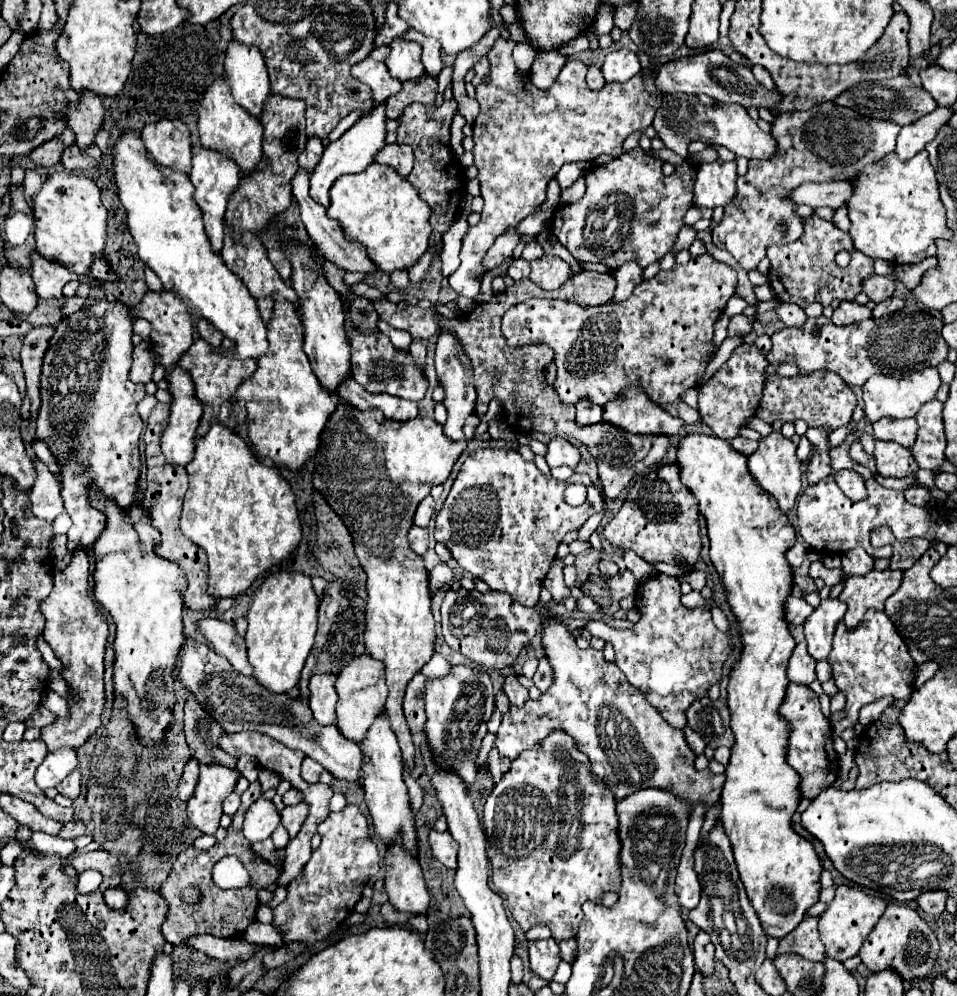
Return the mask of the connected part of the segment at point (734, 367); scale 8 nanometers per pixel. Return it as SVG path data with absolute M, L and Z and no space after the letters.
M742 342L730 356L730 360L704 384L698 388L698 412L702 422L714 432L714 436L732 440L738 436L740 428L748 424L752 416L756 416L762 390L764 390L764 374L768 360L754 346Z

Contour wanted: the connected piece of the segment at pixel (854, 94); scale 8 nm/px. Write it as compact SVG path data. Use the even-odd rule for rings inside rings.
M904 74L896 76L892 80L872 80L872 82L860 82L852 88L848 88L846 92L842 92L834 104L846 104L848 108L854 108L856 112L870 116L870 118L884 118L884 120L892 120L898 126L908 126L914 124L920 116L930 114L936 108L936 102L932 100L932 96L928 96L928 92L916 88Z

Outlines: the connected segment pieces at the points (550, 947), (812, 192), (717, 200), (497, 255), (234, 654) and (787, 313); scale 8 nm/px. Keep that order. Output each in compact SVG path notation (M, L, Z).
M554 938L532 940L528 942L528 954L530 954L532 972L544 980L552 980L560 962L560 948L556 940Z
M846 180L836 182L822 182L822 184L800 184L798 188L788 194L788 198L794 204L806 204L812 208L828 206L828 208L840 208L844 202L852 196L852 184Z
M716 160L698 166L694 184L694 204L704 208L724 208L736 196L736 162Z
M510 228L508 232L504 232L504 234L492 244L492 248L486 252L486 256L484 256L484 260L482 260L484 272L494 270L494 268L500 266L506 258L510 258L514 246L518 244L518 240L520 240L520 236L518 236L518 232L516 232L514 228Z
M202 620L198 622L198 632L206 638L206 642L222 656L228 658L228 662L244 676L252 676L252 666L248 664L246 654L246 642L236 632L234 624L228 624L224 620Z
M778 302L776 314L778 314L778 318L780 318L786 326L792 326L792 328L794 328L794 326L804 326L804 322L806 322L806 318L808 318L800 306L788 304L788 302Z

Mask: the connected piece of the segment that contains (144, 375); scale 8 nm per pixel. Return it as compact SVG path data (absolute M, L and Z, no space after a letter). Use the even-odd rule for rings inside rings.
M142 340L132 350L130 380L132 382L148 384L152 380L152 372L154 372L154 356L152 356L152 350L150 350L150 342L148 340Z

